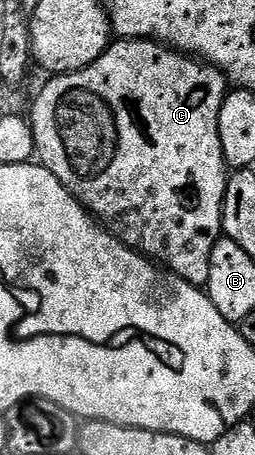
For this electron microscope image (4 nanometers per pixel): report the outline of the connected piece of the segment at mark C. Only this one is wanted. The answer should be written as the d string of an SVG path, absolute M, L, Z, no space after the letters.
M135 39L118 42L115 42L110 50L101 55L91 67L73 73L62 73L51 78L46 83L42 93L33 100L34 119L32 118L32 126L37 158L40 160L41 166L50 170L81 201L82 206L95 219L105 224L121 243L137 251L138 254L145 255L147 259L161 265L165 270L173 271L181 279L187 279L188 282L194 283L197 287L205 288L210 281L214 247L224 235L222 232L222 210L225 207L227 210L228 207L228 199L226 203L228 164L222 148L222 134L220 133L222 107L228 98L228 90L226 91L227 72L221 67L199 61L181 50L171 49L158 41Z

